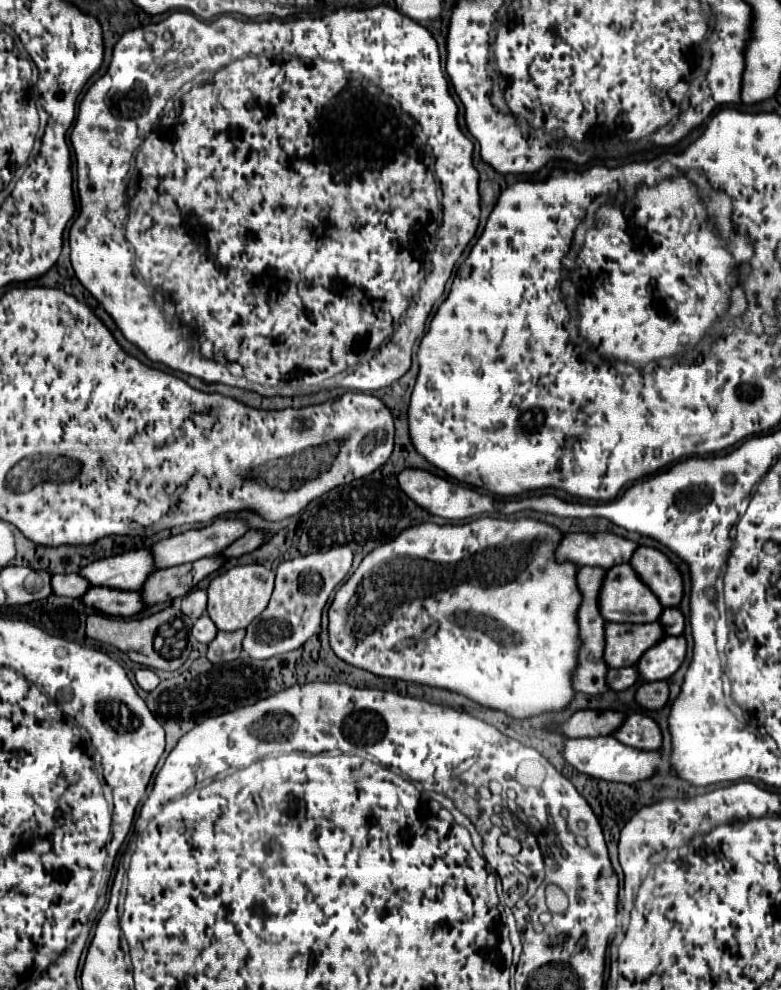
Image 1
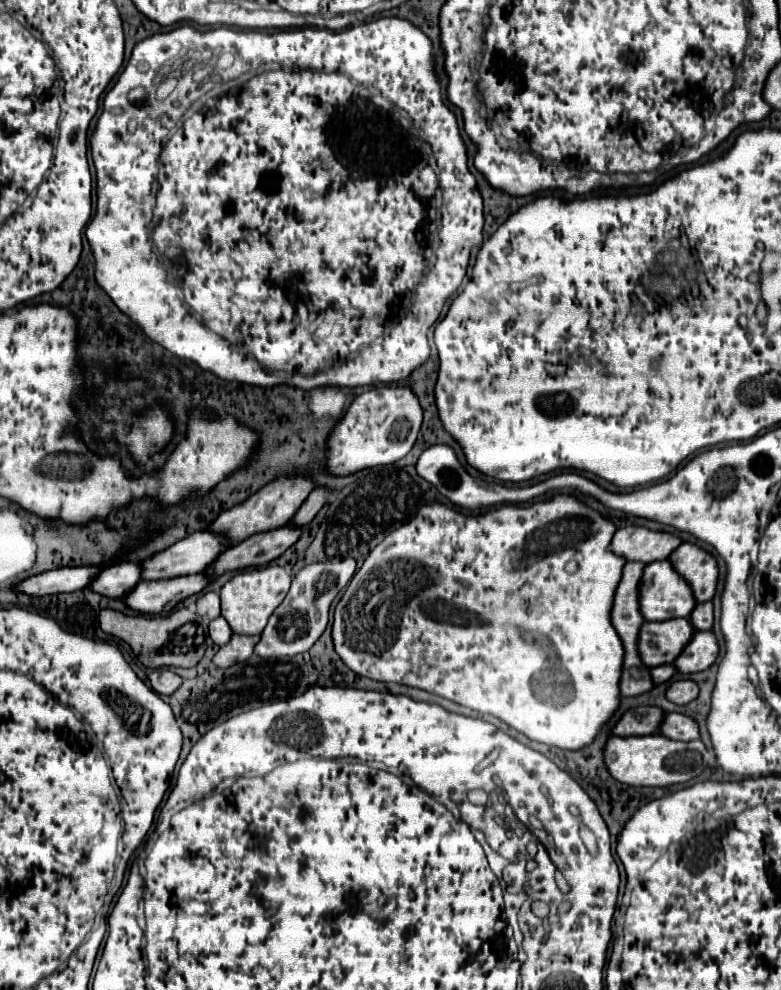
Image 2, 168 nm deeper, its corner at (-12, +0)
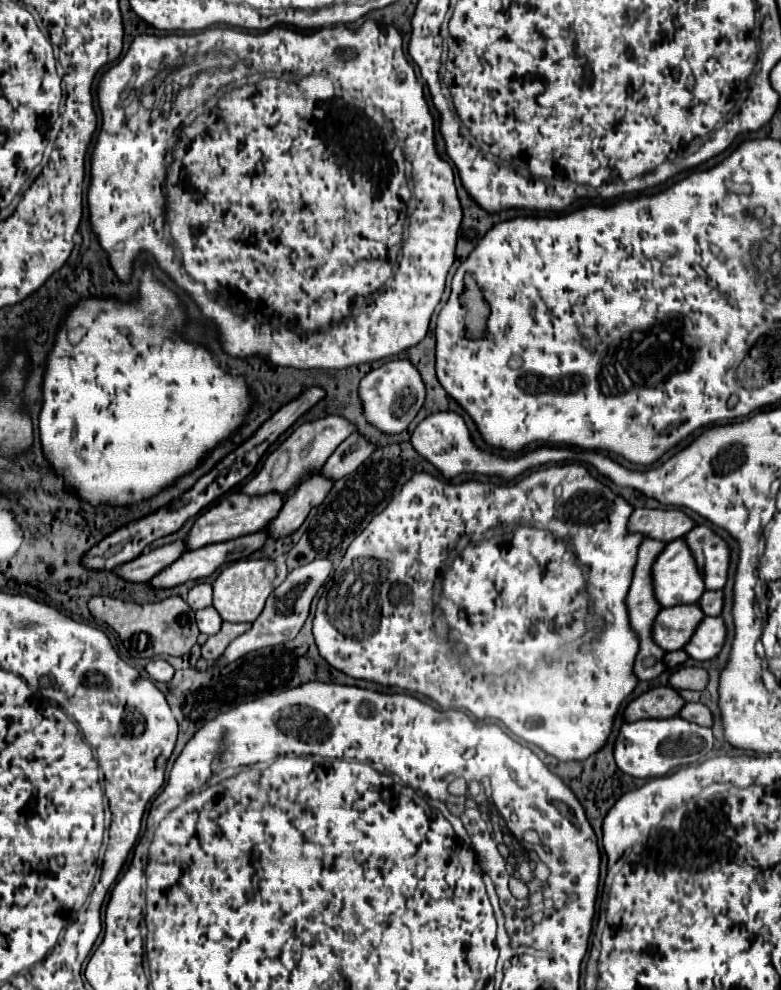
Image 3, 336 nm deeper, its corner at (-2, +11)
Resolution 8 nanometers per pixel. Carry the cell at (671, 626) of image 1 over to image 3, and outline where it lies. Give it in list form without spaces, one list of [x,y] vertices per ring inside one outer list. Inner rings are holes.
[[[708,590],[708,592],[704,592],[704,596],[700,598],[698,604],[706,616],[720,616],[722,606],[724,606],[724,592],[722,590],[716,590],[716,592]]]

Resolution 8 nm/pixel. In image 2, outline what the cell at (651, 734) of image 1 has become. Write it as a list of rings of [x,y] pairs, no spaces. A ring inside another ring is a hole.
[[[666,713],[656,733],[674,741],[692,741],[698,739],[698,725],[686,715]]]

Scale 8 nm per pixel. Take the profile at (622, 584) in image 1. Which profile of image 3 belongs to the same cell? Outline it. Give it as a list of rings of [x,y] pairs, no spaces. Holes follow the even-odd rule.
[[[684,538],[670,542],[654,562],[654,592],[658,602],[668,606],[694,604],[706,592],[702,574]]]

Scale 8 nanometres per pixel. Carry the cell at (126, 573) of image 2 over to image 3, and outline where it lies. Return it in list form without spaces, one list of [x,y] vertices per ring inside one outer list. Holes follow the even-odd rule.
[[[176,540],[162,548],[142,552],[136,560],[118,566],[116,574],[130,582],[148,582],[150,578],[154,578],[158,572],[168,568],[174,560],[178,560],[186,552],[188,552],[186,540]]]

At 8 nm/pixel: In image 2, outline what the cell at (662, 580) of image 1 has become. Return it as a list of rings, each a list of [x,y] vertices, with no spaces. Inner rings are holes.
[[[682,543],[678,549],[672,551],[668,561],[676,569],[676,573],[684,577],[686,583],[690,583],[696,603],[704,603],[714,597],[718,567],[712,555],[692,543]]]

